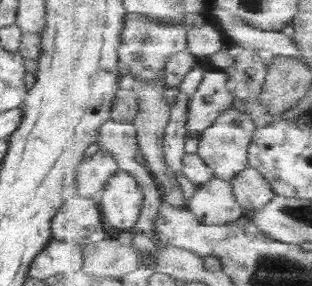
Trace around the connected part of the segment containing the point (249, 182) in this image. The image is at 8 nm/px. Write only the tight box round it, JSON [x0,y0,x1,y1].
[231,165,275,212]

